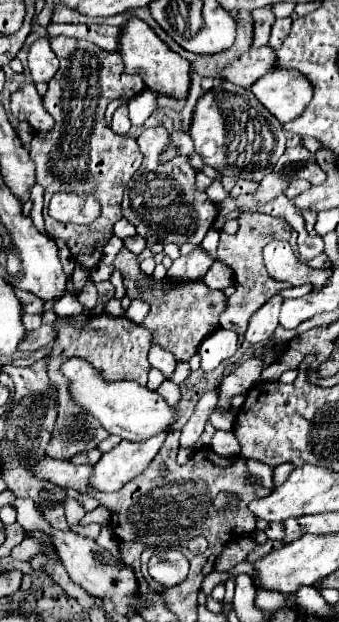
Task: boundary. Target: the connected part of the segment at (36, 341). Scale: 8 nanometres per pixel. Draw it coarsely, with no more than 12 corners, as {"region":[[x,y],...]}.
{"region":[[52,325],[28,331],[19,345],[22,353],[33,353],[55,341]]}

